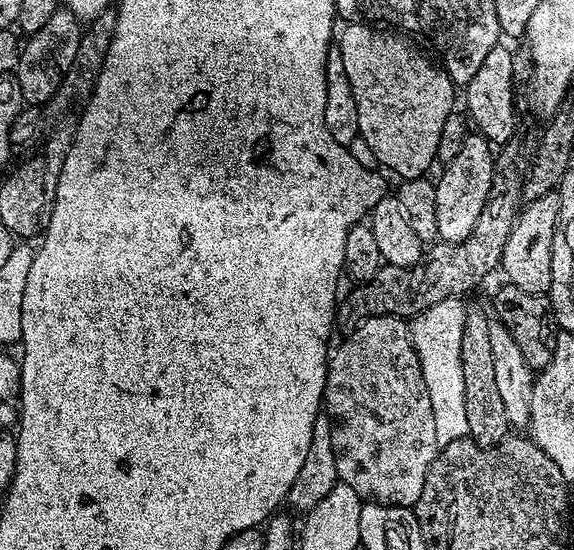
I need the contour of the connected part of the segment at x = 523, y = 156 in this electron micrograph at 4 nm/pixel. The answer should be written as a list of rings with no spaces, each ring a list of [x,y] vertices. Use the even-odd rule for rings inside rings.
[[[518,116],[511,139],[507,139],[496,150],[491,191],[487,191],[487,203],[483,203],[483,211],[479,215],[475,231],[471,231],[471,235],[467,235],[467,239],[460,241],[458,245],[446,241],[434,244],[433,258],[430,261],[425,259],[411,266],[385,263],[372,279],[354,284],[353,290],[346,297],[344,294],[340,298],[335,314],[336,328],[340,332],[342,329],[342,334],[352,333],[369,317],[412,319],[443,299],[464,298],[465,293],[471,292],[492,269],[496,270],[500,266],[503,247],[507,243],[507,235],[511,235],[513,225],[517,222],[517,214],[523,203],[525,180],[541,138],[538,118],[533,117]]]

